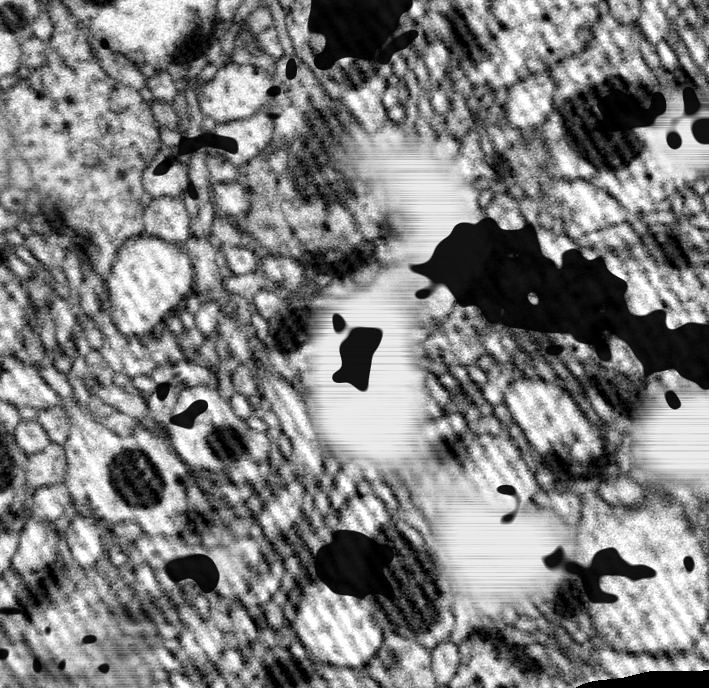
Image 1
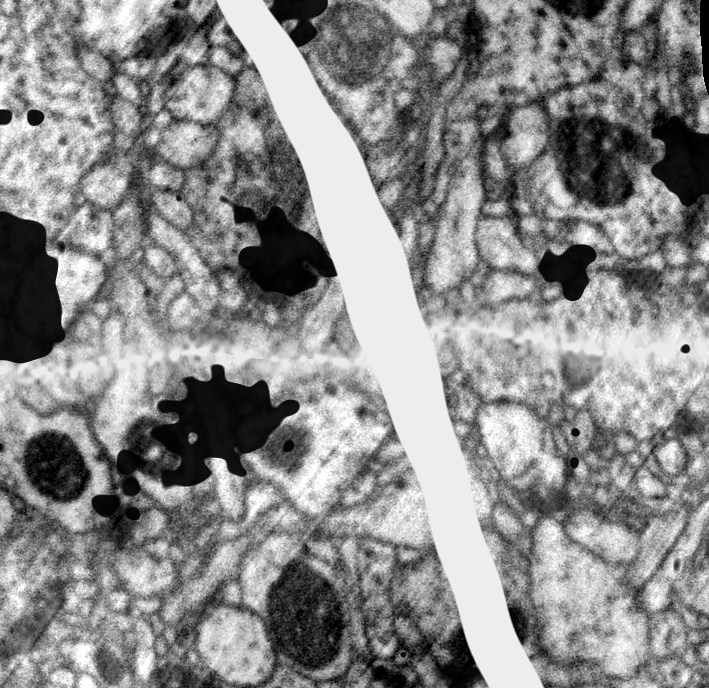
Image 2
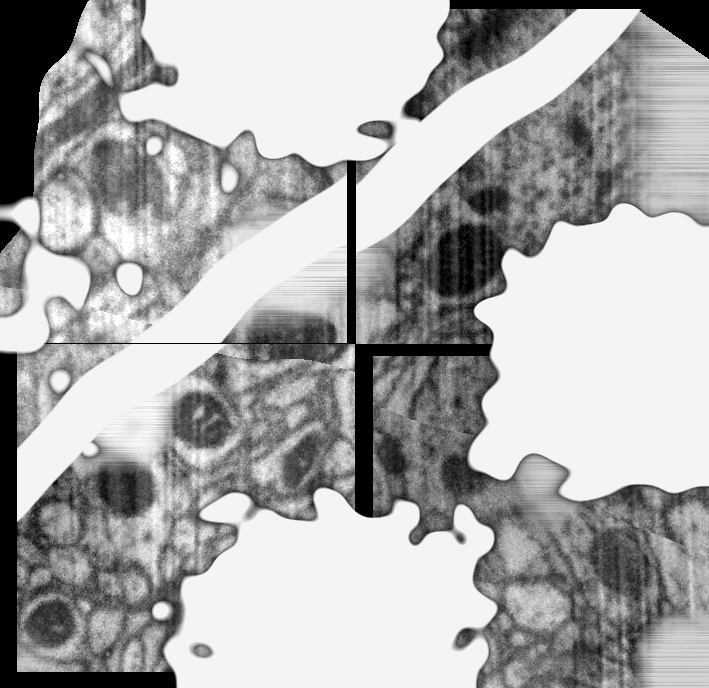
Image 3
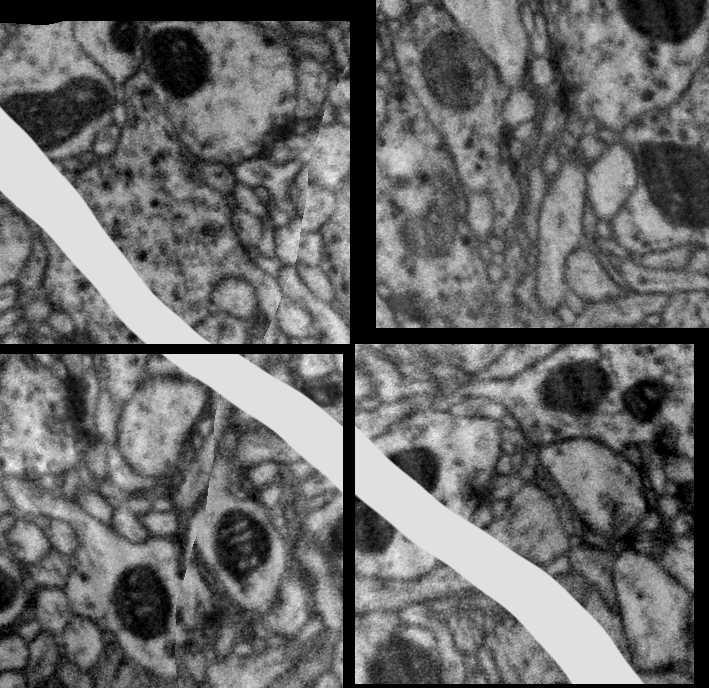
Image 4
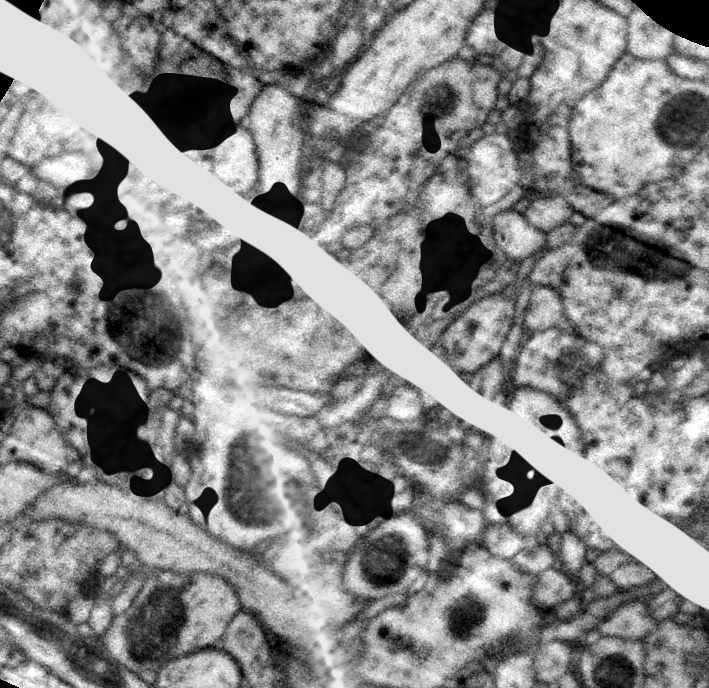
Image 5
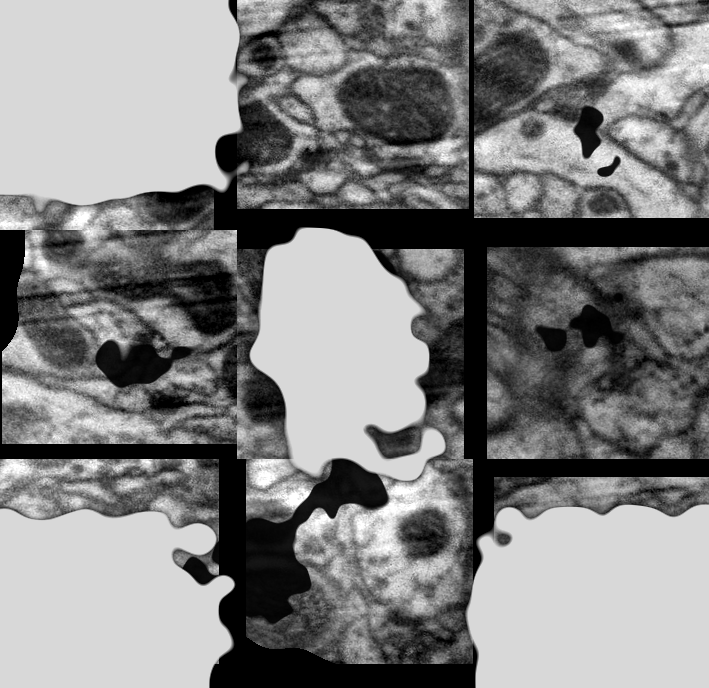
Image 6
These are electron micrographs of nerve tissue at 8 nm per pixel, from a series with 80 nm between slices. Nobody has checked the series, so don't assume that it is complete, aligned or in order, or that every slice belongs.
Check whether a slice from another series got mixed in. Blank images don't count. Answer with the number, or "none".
6

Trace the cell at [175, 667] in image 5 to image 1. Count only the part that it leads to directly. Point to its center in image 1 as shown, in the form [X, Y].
[338, 626]

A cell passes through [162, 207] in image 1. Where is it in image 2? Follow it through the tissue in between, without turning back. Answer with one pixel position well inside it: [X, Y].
[90, 227]

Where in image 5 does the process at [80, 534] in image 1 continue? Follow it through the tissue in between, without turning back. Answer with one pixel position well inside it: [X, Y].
[513, 676]

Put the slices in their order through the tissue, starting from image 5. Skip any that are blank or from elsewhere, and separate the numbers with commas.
5, 3, 4, 2, 1

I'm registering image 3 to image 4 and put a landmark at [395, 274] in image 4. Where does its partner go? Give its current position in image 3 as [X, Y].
[414, 484]

